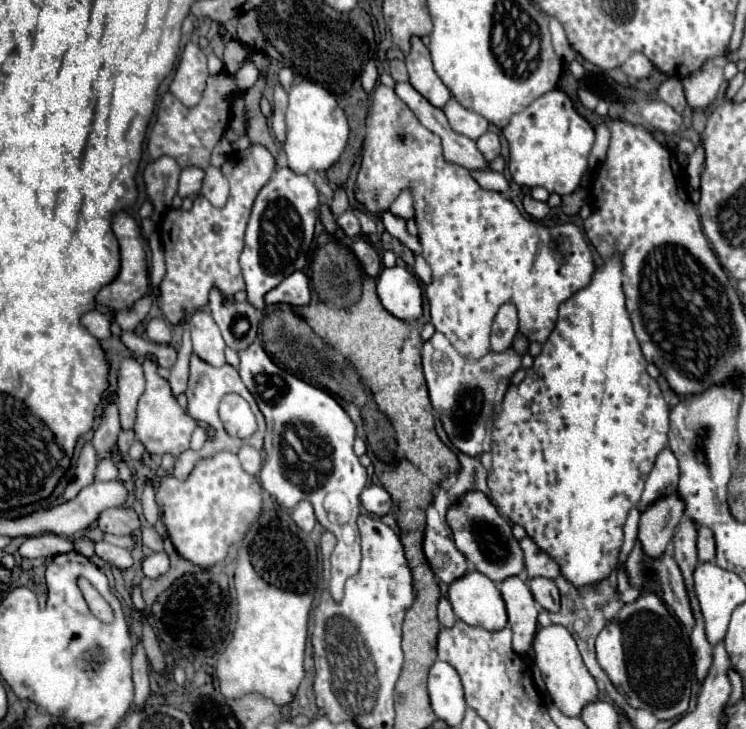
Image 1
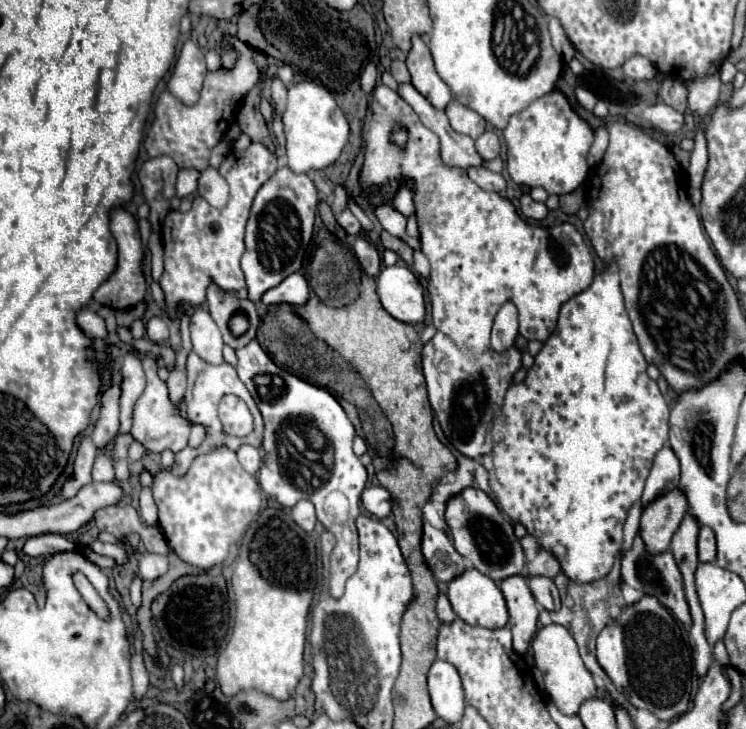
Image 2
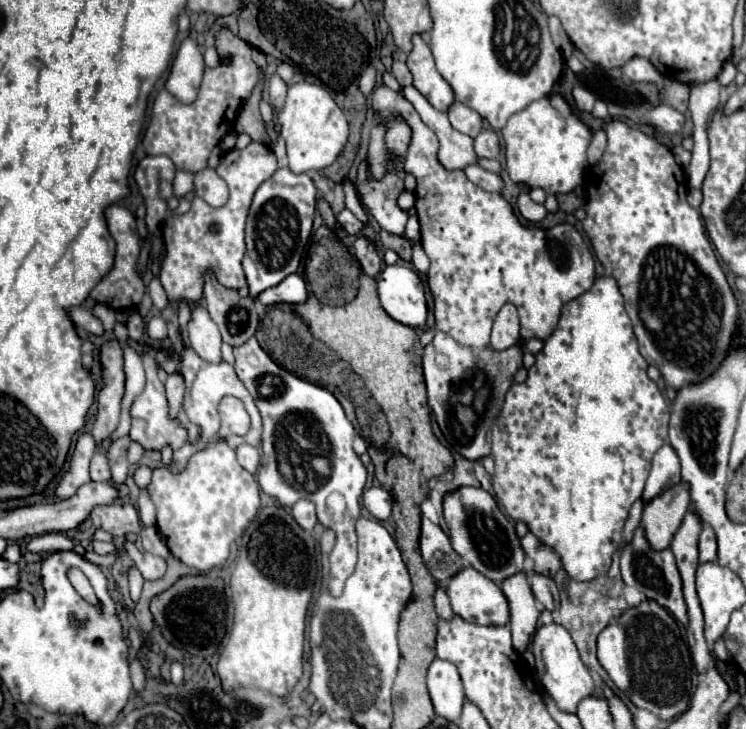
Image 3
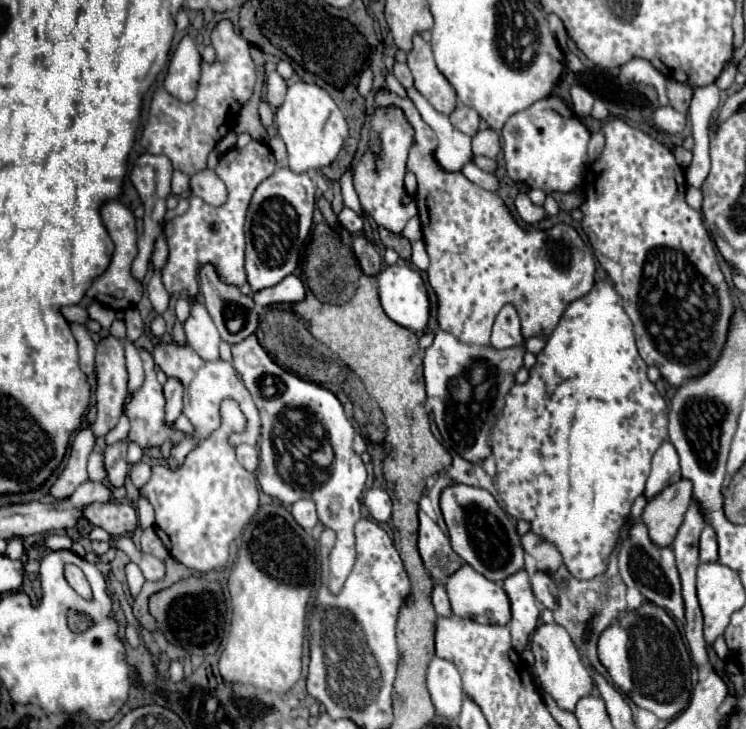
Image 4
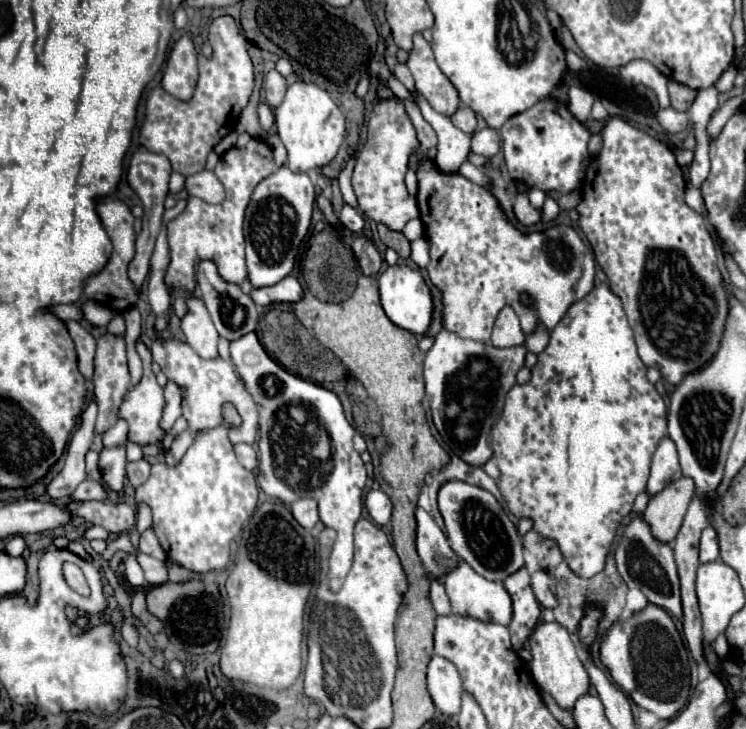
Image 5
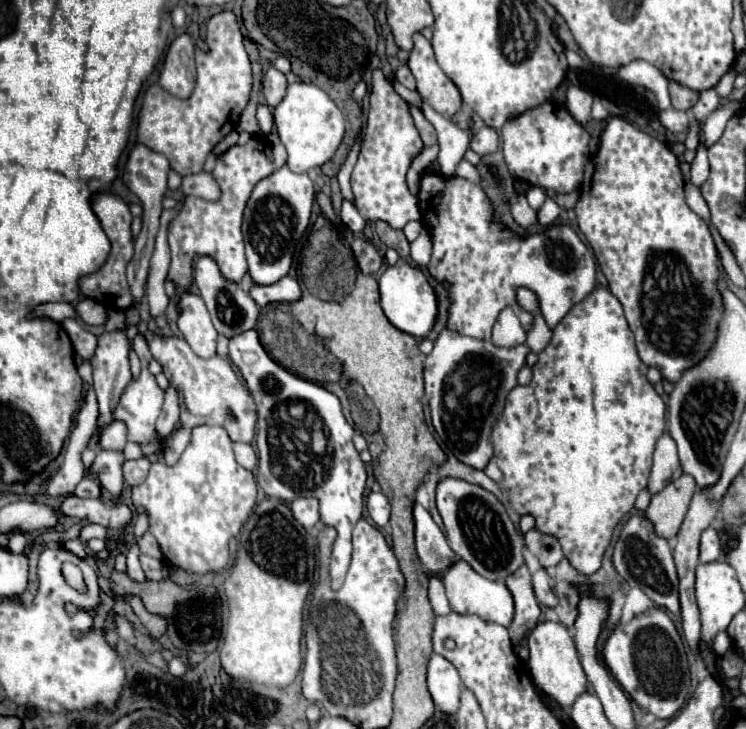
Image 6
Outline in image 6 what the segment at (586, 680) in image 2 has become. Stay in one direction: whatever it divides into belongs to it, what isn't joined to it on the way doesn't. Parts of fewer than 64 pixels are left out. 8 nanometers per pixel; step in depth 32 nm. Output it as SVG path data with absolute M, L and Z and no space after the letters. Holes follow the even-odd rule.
M540 622L530 634L528 634L528 650L530 650L530 674L534 684L548 696L552 696L560 708L568 710L576 696L586 692L588 678L584 676L584 668L580 664L574 640L570 636L570 630L556 622Z

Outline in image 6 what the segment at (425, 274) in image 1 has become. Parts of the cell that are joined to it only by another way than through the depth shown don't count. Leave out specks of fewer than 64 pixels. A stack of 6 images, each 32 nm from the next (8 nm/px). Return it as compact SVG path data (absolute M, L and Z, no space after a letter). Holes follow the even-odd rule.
M424 228L422 234L412 242L412 254L410 254L410 258L418 266L426 266L430 262L430 252L432 252L432 240L430 240L428 230Z

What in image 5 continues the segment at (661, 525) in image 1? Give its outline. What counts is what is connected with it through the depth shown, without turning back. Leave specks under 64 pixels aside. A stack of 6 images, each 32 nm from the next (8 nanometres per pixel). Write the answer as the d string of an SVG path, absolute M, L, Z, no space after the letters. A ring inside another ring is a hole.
M682 476L650 498L646 510L642 512L642 518L652 528L652 536L656 536L656 540L668 544L676 538L692 496L694 484L690 478Z

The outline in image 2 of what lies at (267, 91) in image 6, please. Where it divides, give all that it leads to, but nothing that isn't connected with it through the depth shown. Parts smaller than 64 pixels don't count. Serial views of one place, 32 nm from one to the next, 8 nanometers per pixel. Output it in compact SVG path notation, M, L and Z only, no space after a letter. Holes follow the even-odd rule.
M274 78L272 82L272 106L276 118L280 118L286 108L286 86L280 82L280 78Z

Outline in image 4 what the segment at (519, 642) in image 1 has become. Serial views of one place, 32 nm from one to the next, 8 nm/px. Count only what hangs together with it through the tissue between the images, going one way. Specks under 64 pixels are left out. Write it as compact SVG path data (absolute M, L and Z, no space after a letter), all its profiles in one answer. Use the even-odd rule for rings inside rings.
M526 570L508 576L504 580L504 590L510 598L510 610L512 610L512 620L508 624L512 632L512 646L516 648L516 652L522 652L532 632L536 630L538 616L540 616Z

